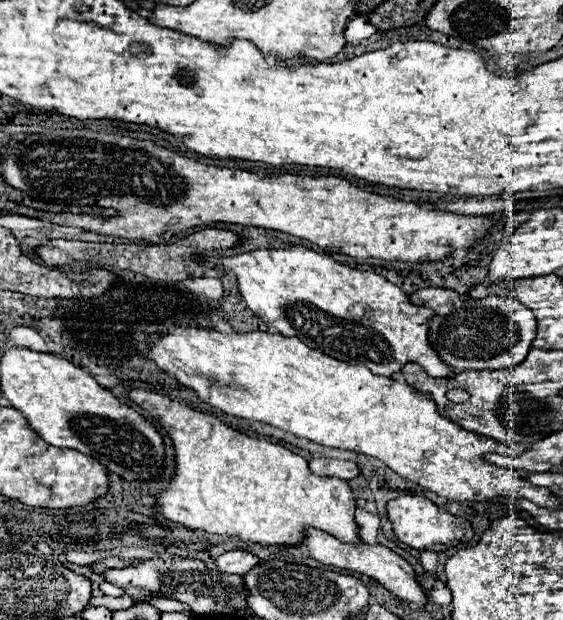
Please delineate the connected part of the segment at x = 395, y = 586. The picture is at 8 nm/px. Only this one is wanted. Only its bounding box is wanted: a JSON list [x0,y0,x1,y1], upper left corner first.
[303,528,425,604]

